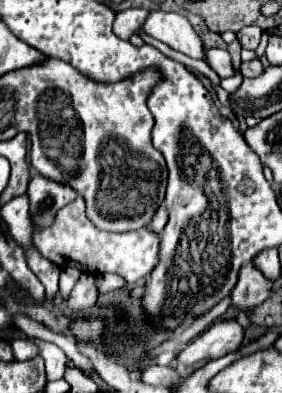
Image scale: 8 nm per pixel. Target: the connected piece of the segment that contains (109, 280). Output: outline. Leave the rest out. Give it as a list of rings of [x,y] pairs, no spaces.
[[[101,274],[99,276],[99,286],[101,286],[99,292],[103,294],[103,292],[109,292],[109,290],[119,290],[119,288],[127,286],[127,282],[117,274]]]

